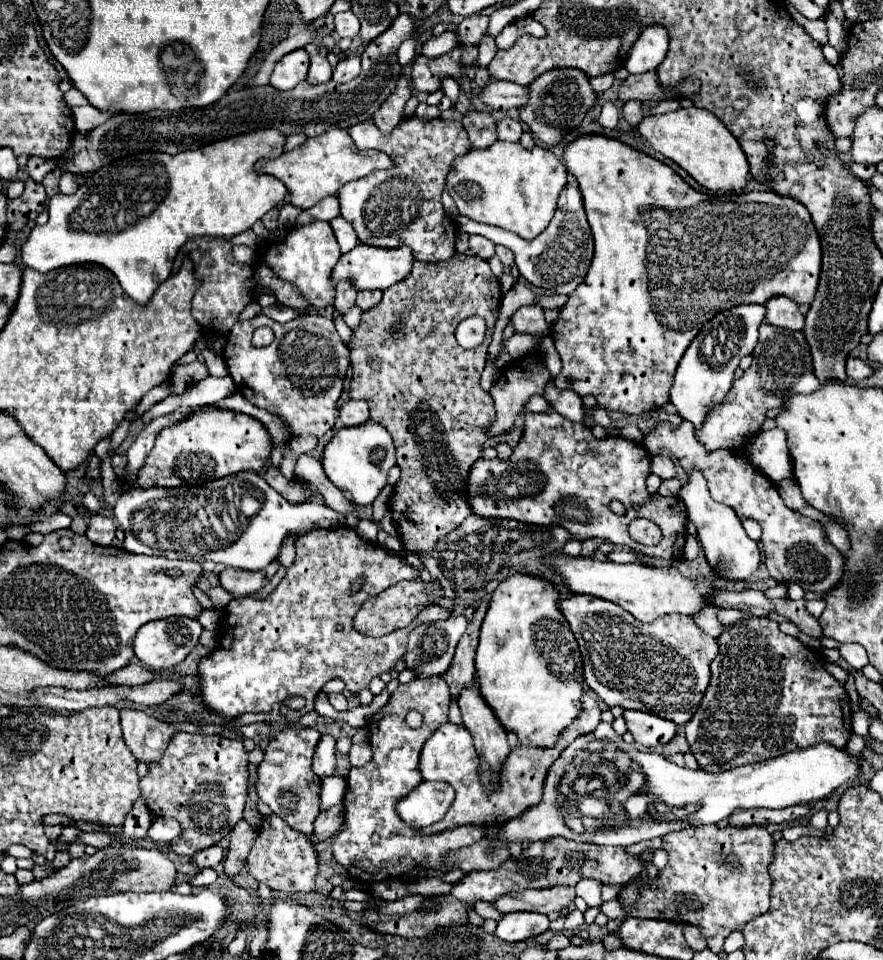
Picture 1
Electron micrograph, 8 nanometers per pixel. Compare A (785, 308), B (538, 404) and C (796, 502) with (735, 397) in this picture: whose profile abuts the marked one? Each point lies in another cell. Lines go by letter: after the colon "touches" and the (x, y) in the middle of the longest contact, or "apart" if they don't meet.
A: touches (782, 327)
B: apart
C: apart

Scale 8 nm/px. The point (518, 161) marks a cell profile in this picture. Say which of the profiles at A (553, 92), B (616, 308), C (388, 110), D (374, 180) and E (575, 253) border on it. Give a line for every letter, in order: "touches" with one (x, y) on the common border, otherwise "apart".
A: touches (543, 145)
B: touches (566, 167)
C: apart
D: touches (453, 163)
E: touches (514, 232)

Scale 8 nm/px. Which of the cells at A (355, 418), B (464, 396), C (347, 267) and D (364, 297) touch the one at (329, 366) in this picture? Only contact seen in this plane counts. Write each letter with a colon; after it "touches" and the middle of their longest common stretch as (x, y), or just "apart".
A: touches (337, 414)
B: touches (349, 354)
C: apart
D: apart

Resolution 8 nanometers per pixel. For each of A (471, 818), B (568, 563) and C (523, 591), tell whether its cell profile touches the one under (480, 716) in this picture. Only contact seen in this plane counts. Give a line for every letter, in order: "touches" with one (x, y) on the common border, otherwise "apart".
A: touches (480, 760)
B: apart
C: touches (489, 706)

